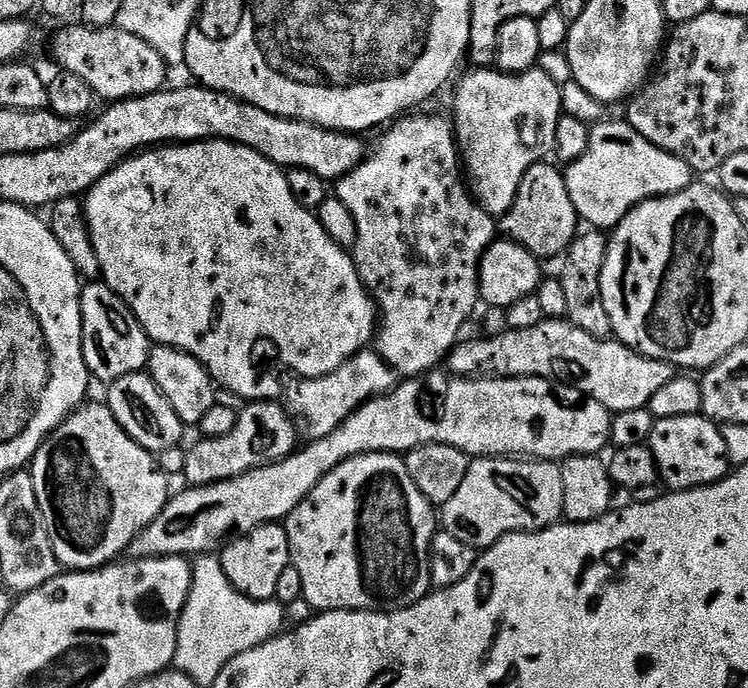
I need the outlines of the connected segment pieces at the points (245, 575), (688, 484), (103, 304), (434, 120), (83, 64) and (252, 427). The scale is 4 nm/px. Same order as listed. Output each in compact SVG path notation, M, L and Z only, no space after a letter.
M280 522L258 526L254 530L229 539L223 545L219 557L222 570L226 570L226 578L230 578L237 592L252 600L271 600L278 590L282 570L286 570L292 564L288 529Z
M703 414L657 420L647 445L658 462L663 487L674 492L717 484L730 471L726 438L721 425Z
M106 282L83 285L80 293L84 341L82 350L86 366L93 377L105 382L122 378L126 374L143 372L148 366L148 354L154 344L148 338L148 331L138 322L131 306Z
M420 114L397 119L387 129L389 132L380 149L373 156L371 153L349 176L343 176L334 184L335 199L341 200L356 219L354 256L364 283L375 293L382 323L374 337L374 347L357 352L329 376L301 379L300 385L289 394L287 403L302 424L304 419L309 441L332 434L368 400L385 396L405 380L423 377L423 372L438 367L444 355L455 349L464 323L471 318L476 304L481 303L480 263L493 240L497 239L497 221L472 195L462 175L462 153L453 125L440 116L416 115Z
M77 22L73 28L62 29L53 38L52 52L63 71L78 74L78 78L92 87L97 97L104 102L149 96L161 91L169 83L170 65L162 58L162 54L158 54L150 42L142 42L142 38L118 26L89 28Z
M258 400L245 403L243 407L244 409L242 407L239 409L234 430L229 430L221 436L204 436L193 448L187 449L188 458L182 476L183 479L188 479L189 485L217 484L246 474L255 468L277 464L279 460L287 460L293 452L297 451L297 421L283 403Z

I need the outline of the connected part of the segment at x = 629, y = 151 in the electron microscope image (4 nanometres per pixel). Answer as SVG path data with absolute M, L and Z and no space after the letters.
M601 122L592 128L590 146L586 154L582 154L582 158L571 165L567 181L577 213L583 219L585 216L592 223L589 225L593 229L612 230L622 222L622 218L630 209L637 208L643 200L655 200L657 196L672 196L689 188L694 183L694 173L683 158L654 146L638 130L632 128L631 124Z

